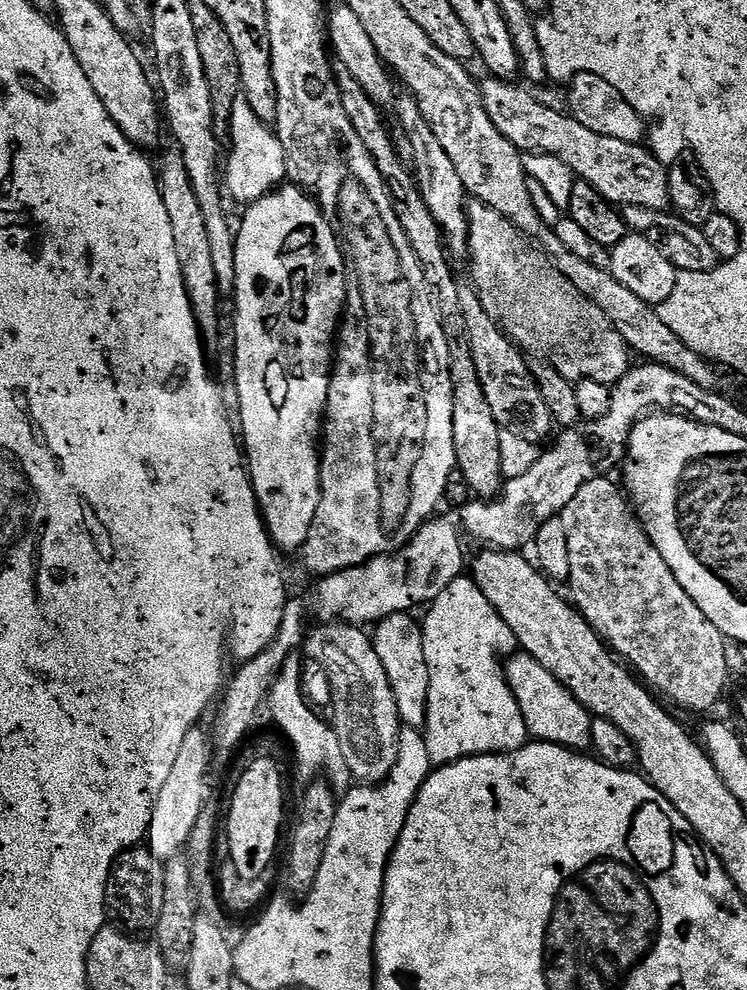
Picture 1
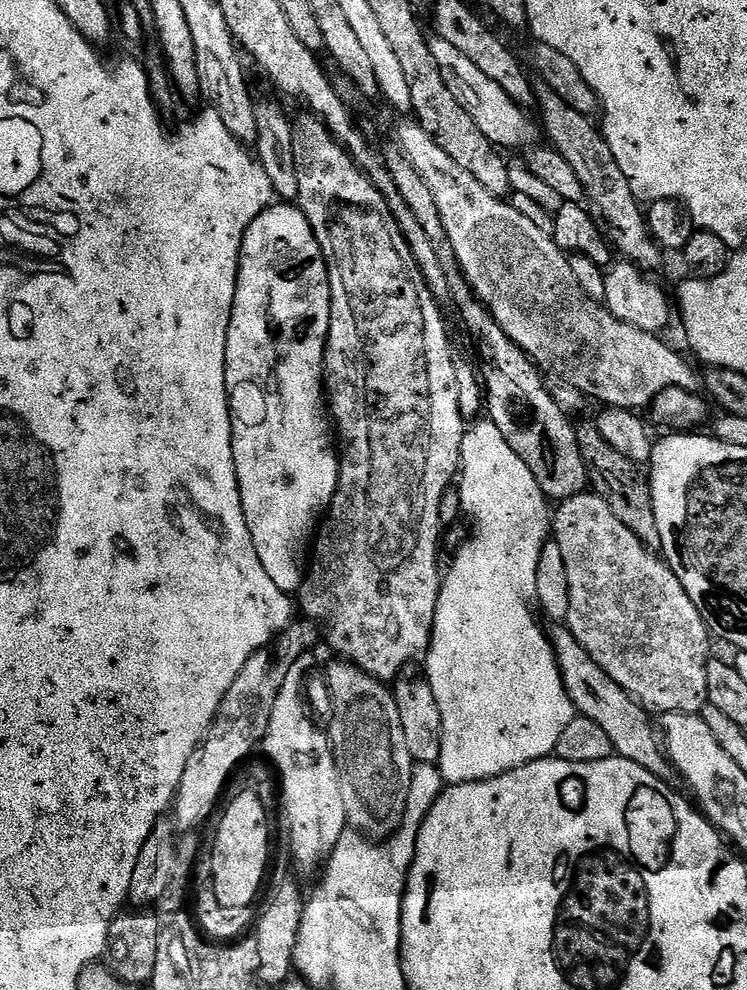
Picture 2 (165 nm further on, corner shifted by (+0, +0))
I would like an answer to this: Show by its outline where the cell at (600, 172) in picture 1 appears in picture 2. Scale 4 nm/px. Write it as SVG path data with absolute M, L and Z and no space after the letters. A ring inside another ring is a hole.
M433 35L429 39L428 45L430 54L434 54L434 62L438 62L438 70L442 70L442 82L446 82L446 86L450 86L450 94L454 94L454 98L458 98L458 102L462 102L466 114L470 114L470 118L474 118L478 130L482 130L482 134L486 134L486 138L491 144L501 150L507 150L507 148L523 150L537 143L537 121L535 119L532 121L528 117L529 113L521 108L518 102L514 102L514 98L510 94L506 94L506 90L502 90L502 86L498 82L494 82L494 78L482 74L482 70L478 70L478 66L474 66L474 62L470 62L470 58L466 58L466 54L460 53L451 42L446 42L446 38Z

